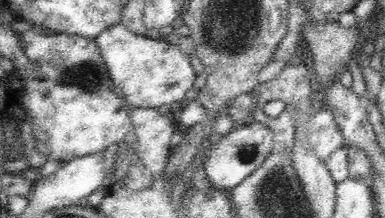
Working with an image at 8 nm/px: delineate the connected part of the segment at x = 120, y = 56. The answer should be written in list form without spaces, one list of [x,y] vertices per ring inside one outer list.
[[[122,24],[102,31],[95,39],[108,68],[108,75],[116,94],[136,108],[159,108],[184,101],[184,95],[193,88],[196,73],[188,54],[183,53],[174,39],[158,41],[136,35]]]

